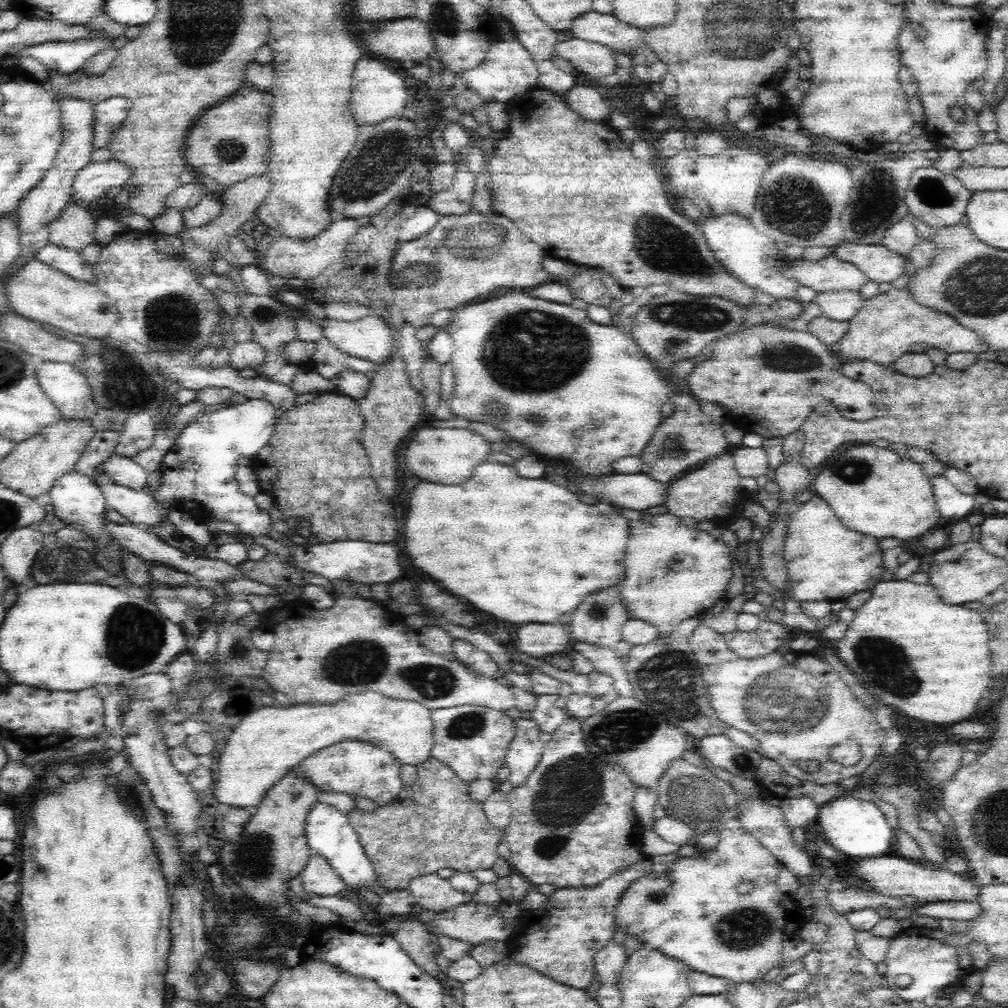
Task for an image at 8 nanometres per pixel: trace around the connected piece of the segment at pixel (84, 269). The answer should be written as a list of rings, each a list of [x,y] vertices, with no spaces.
[[[49,242],[34,254],[34,258],[76,280],[96,285],[92,264],[75,250]]]

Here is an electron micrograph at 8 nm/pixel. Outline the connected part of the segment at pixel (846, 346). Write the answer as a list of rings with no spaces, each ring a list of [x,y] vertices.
[[[864,304],[864,308],[860,307],[859,312],[847,322],[848,332],[839,342],[840,354],[848,361],[870,360],[885,367],[892,367],[893,362],[900,356],[910,353],[912,344],[935,348],[947,354],[974,353],[976,355],[989,350],[989,346],[976,334],[976,331],[960,325],[952,316],[934,311],[923,304]]]

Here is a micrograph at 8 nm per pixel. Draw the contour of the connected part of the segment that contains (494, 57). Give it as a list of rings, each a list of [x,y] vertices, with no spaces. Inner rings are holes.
[[[498,38],[491,42],[486,62],[480,64],[478,68],[474,68],[474,70],[463,73],[466,89],[476,91],[483,101],[484,99],[493,98],[504,104],[534,88],[539,78],[536,64],[522,44],[507,42]]]

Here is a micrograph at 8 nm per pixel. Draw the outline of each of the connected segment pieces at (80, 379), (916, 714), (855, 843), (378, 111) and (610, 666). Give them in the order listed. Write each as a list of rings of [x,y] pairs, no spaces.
[[[39,361],[37,381],[60,411],[62,419],[93,420],[98,410],[86,377],[76,365]]]
[[[892,579],[876,584],[876,587],[872,589],[872,597],[855,610],[855,617],[848,625],[844,637],[831,643],[830,646],[835,655],[855,674],[858,682],[879,701],[898,708],[900,712],[904,712],[904,714],[908,714],[916,720],[938,722],[938,724],[955,724],[973,718],[974,710],[977,710],[976,704],[980,702],[984,690],[990,686],[990,680],[992,680],[991,649],[988,648],[989,632],[986,628],[986,623],[979,613],[963,605],[951,605],[942,602],[942,599],[930,584],[914,584],[914,582],[907,580]]]
[[[856,796],[838,798],[838,800],[820,806],[816,820],[822,826],[824,836],[834,850],[840,850],[848,856],[868,858],[868,856],[890,854],[894,850],[892,827],[876,804],[868,800],[861,800]]]
[[[371,55],[365,56],[360,60],[360,64],[356,64],[353,74],[353,84],[351,93],[351,110],[354,114],[358,126],[377,125],[384,120],[390,118],[403,117],[403,113],[409,104],[412,104],[412,99],[408,95],[403,77],[394,70],[390,70],[384,60],[374,58]]]
[[[572,641],[570,648],[572,654],[580,653],[584,655],[594,666],[594,671],[612,677],[612,681],[616,685],[616,694],[619,697],[633,696],[632,683],[627,677],[627,670],[625,669],[626,661],[616,656],[613,650],[576,641]]]

